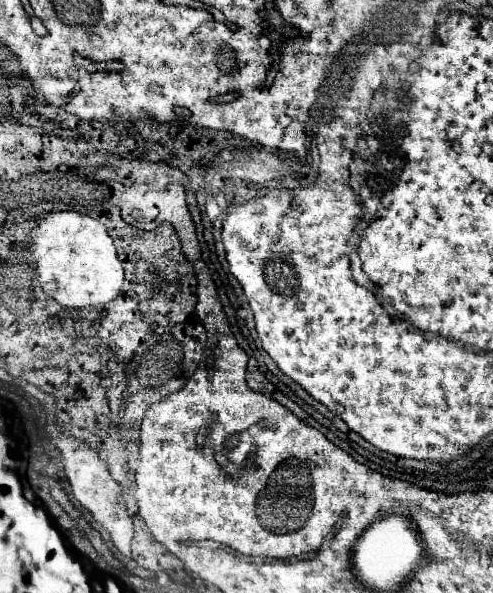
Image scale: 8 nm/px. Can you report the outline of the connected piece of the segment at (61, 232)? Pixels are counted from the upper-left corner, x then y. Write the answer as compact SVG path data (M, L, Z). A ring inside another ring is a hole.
M74 211L48 213L36 220L37 227L26 237L26 245L34 257L36 277L46 293L46 299L54 299L64 307L86 307L108 303L116 297L124 281L122 263L116 257L116 247L106 227L90 215Z

